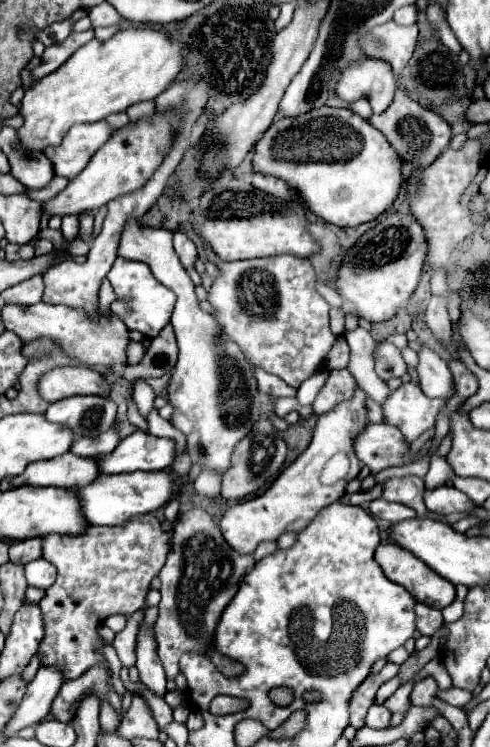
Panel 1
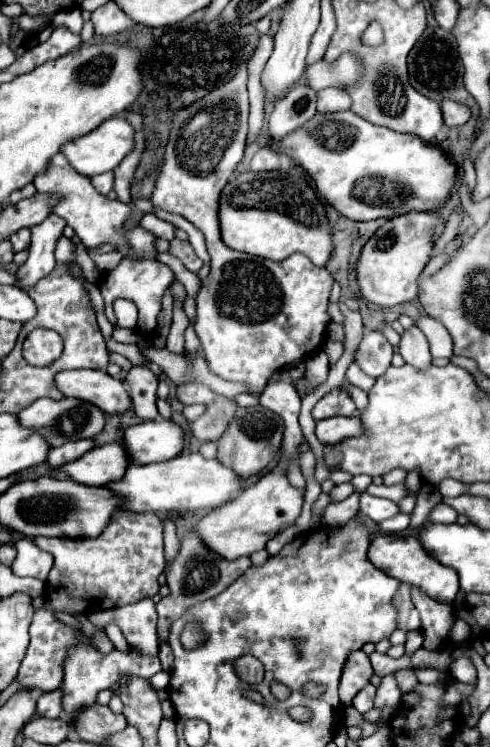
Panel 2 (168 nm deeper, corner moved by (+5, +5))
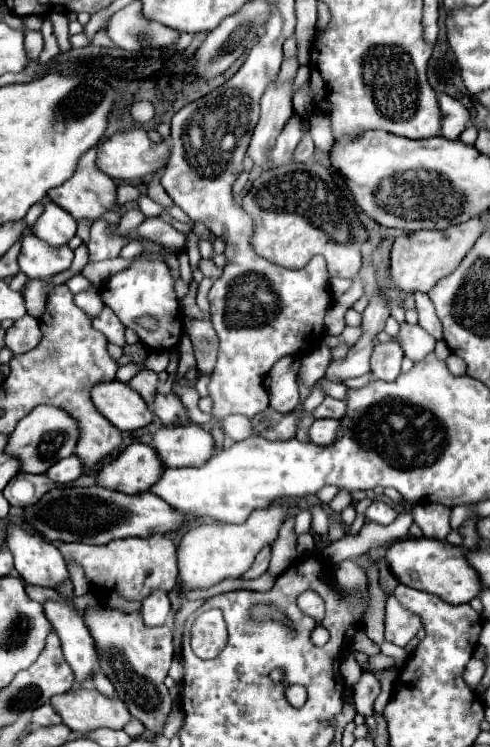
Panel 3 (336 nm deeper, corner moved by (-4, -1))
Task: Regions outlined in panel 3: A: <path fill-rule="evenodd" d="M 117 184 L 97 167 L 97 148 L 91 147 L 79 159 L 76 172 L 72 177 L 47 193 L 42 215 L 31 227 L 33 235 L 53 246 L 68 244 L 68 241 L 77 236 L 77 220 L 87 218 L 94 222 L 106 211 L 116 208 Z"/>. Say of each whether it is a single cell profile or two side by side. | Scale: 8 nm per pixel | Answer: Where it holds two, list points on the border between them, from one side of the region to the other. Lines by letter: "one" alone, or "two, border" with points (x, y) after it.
A: two, border (47, 198), (54, 200), (76, 220)

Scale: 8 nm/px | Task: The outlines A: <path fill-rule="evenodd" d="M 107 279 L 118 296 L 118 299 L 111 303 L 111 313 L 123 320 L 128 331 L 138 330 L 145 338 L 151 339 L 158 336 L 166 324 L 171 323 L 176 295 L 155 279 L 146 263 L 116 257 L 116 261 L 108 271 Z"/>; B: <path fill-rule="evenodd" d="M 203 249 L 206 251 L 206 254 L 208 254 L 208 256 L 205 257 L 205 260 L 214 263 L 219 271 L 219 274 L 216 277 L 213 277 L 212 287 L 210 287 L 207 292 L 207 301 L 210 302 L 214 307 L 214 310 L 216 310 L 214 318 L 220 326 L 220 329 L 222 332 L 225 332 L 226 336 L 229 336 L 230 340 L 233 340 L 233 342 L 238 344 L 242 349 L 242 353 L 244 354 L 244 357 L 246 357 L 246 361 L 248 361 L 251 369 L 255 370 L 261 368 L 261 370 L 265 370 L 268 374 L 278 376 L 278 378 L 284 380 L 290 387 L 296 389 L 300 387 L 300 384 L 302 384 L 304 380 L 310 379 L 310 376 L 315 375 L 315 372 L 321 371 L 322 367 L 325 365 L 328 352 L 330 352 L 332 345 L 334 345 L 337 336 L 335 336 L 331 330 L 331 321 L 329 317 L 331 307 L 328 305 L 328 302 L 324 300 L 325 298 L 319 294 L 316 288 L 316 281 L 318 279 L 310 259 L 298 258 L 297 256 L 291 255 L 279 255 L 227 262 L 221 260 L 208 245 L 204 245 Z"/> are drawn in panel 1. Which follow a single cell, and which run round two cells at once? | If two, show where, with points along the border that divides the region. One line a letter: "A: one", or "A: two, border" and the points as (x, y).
A: one
B: one

